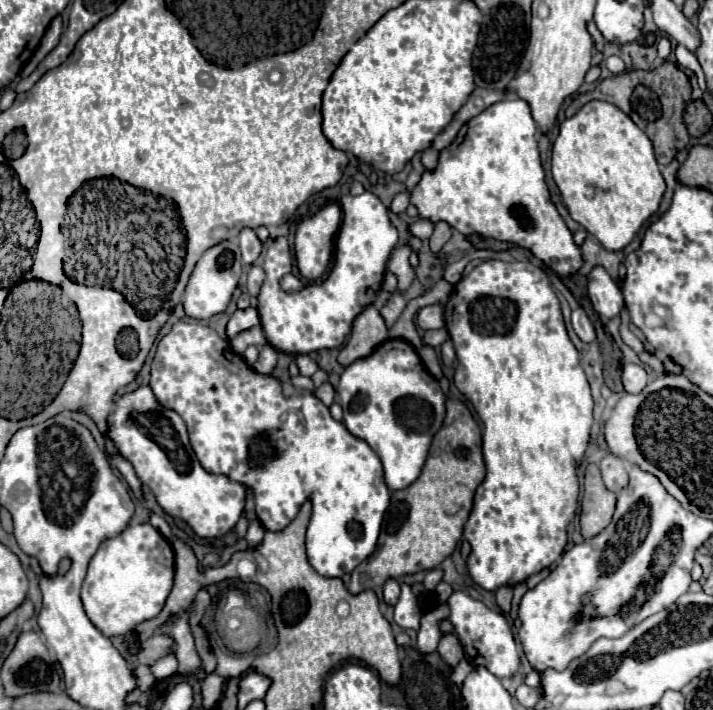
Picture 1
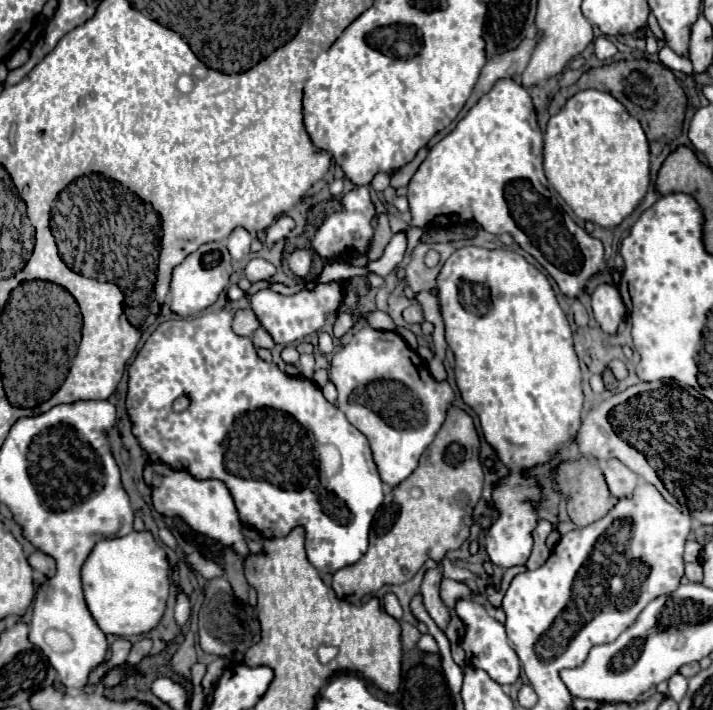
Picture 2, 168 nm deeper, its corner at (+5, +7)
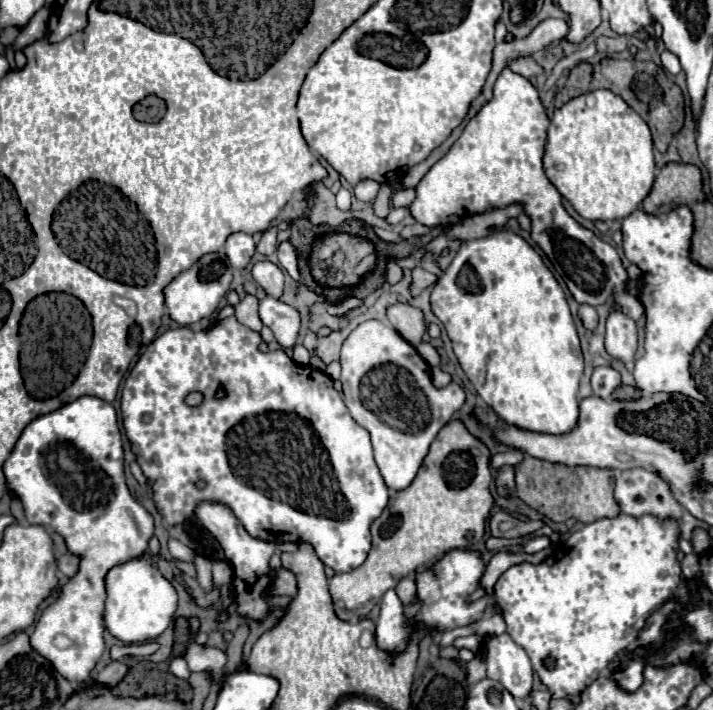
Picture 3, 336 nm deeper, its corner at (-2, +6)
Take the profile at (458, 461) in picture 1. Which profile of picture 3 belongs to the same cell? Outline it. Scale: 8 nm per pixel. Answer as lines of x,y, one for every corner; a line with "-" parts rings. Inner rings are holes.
450,421
438,433
414,481
388,501
388,519
380,525
372,525
372,549
368,559
360,567
348,573
336,573
330,579
330,595
334,599
334,611
338,619
356,621
366,617
382,599
382,593
386,593
386,589
394,589
402,577
414,573
428,561
442,557
442,553
448,553
450,549
466,549
484,537
484,527
494,505
494,497
490,493
490,453
480,449
480,445
484,443
472,437
460,421

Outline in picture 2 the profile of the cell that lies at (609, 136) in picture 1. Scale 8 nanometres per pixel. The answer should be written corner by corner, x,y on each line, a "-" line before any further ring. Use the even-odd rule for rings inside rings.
581,90
549,118
545,130
545,176
581,220
589,220
603,228
619,226
643,202
651,186
649,172
647,136
639,120
635,120
611,94
601,90

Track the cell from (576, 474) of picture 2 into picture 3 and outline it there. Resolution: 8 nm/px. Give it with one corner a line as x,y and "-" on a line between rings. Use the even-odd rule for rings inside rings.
526,455
524,461
516,467
516,497
520,497
528,507
540,511
552,521
566,521
574,517
582,523
592,523
604,517
616,517
620,513
618,503
612,495
612,479
614,473
610,469
566,467

